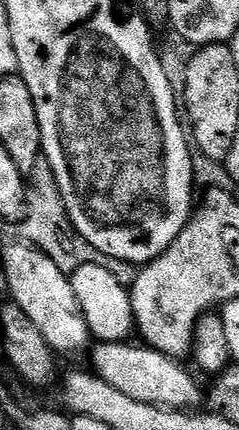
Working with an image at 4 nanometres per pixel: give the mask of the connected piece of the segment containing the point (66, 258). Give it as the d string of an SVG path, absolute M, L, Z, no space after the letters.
M43 156L37 159L35 168L29 175L27 192L28 214L18 227L22 236L20 239L24 243L44 252L49 259L58 265L59 270L64 274L72 275L81 266L95 263L107 267L111 273L116 274L122 280L129 280L134 277L135 270L130 263L118 262L113 257L103 256L97 249L92 248L87 240L83 240L79 236L66 214L65 205L61 202L58 185L55 184L55 176L51 166Z

